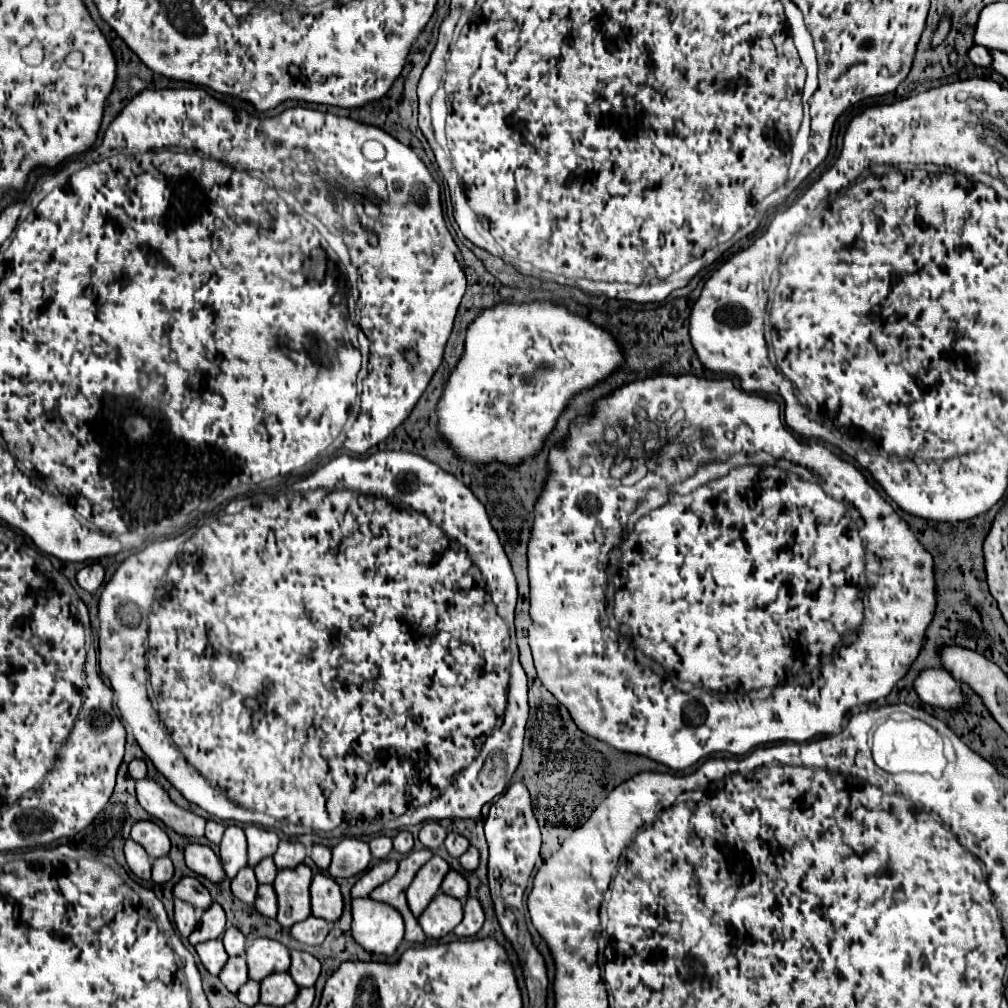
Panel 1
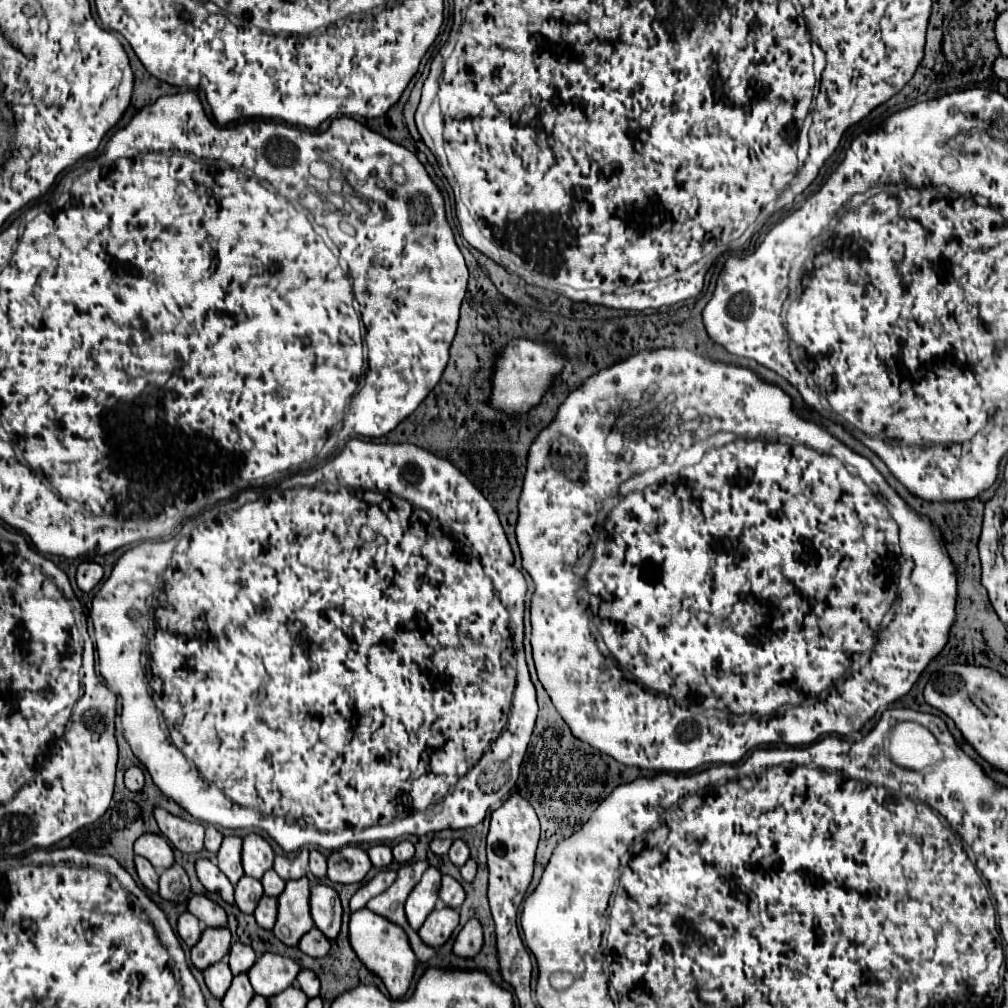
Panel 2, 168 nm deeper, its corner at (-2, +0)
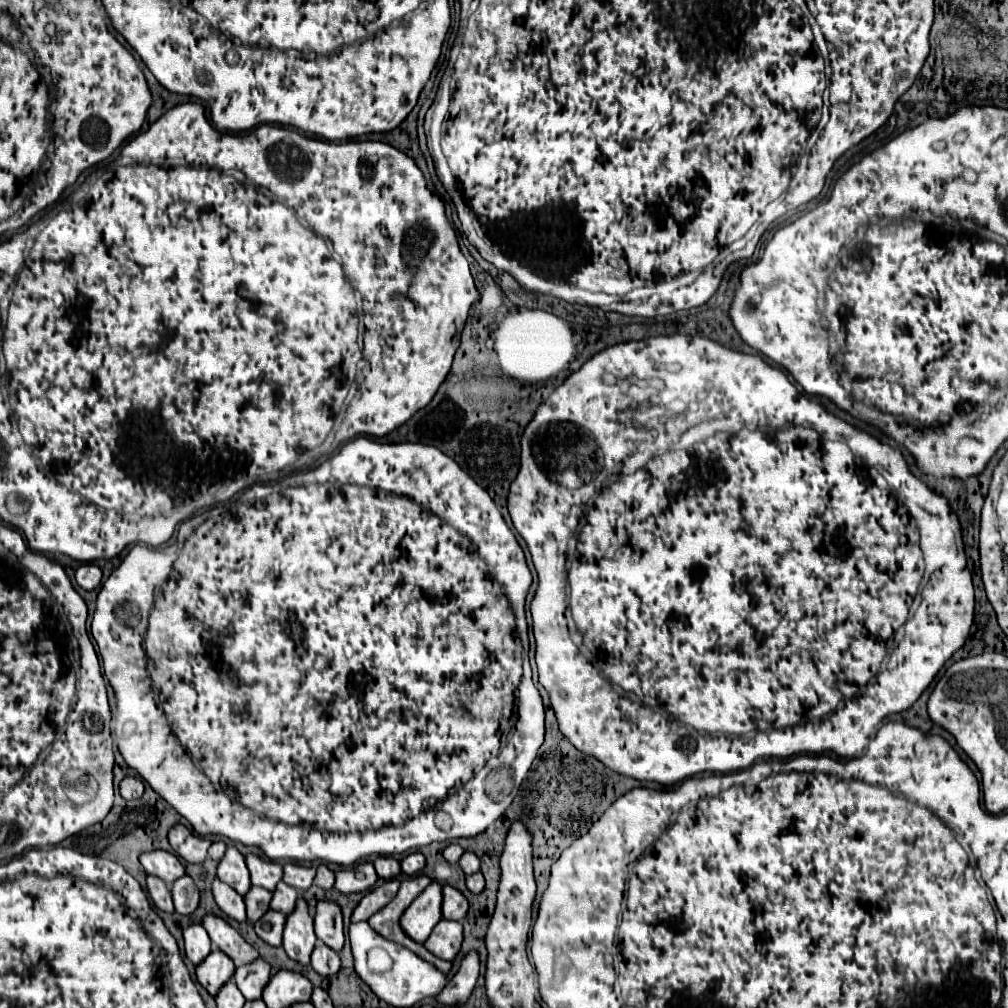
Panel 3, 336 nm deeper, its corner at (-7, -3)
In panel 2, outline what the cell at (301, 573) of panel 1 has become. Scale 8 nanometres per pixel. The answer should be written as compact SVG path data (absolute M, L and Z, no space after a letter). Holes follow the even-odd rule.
M355 437L346 443L346 447L340 451L338 457L334 457L332 461L328 461L322 469L316 469L316 471L304 473L304 475L302 473L292 475L290 479L282 479L280 483L270 485L270 487L264 487L264 489L246 489L246 491L238 493L230 501L216 503L212 509L208 509L202 515L190 519L174 539L160 541L160 543L144 541L144 543L138 543L132 549L128 549L116 561L110 577L96 591L96 595L92 599L90 617L92 617L92 623L94 623L94 637L96 637L96 651L98 651L98 669L100 669L100 675L104 677L106 685L112 687L112 689L116 689L116 693L122 699L120 723L122 723L122 729L124 729L122 735L124 735L126 743L130 745L134 757L148 769L154 785L166 797L170 797L182 809L186 809L194 819L198 819L202 823L208 823L208 825L222 827L222 829L260 829L268 837L272 837L286 853L298 851L300 847L306 847L306 845L318 845L322 849L334 851L334 849L340 849L342 845L388 843L388 841L400 839L404 835L428 835L428 833L436 833L436 831L442 831L442 829L466 829L466 827L474 827L474 825L478 825L486 817L486 813L488 813L490 807L498 807L504 799L508 799L508 795L510 795L508 791L516 785L516 779L518 779L518 773L520 773L520 765L524 761L524 755L526 755L526 749L528 749L528 743L530 743L534 725L536 725L536 715L538 715L536 691L534 691L534 683L532 683L530 678L523 646L524 601L526 601L528 583L526 583L522 571L514 567L514 555L512 555L510 543L506 539L506 533L504 533L504 529L502 529L502 525L498 521L498 513L494 513L494 507L490 505L490 501L448 459L436 457L434 453L430 453L430 451L426 451L422 447L416 447L412 443L372 443L370 440L365 441Z

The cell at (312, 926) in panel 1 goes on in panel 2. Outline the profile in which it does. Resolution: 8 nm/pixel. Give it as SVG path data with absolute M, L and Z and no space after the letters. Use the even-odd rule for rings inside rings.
M314 927L314 929L310 929L310 931L302 937L298 949L300 949L302 953L314 957L314 959L320 959L320 957L326 957L326 955L328 955L328 951L330 951L330 941L324 937L322 931L318 931L318 929Z

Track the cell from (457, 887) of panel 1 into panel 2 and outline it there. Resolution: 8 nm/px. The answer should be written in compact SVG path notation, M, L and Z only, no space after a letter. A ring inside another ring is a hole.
M444 875L442 877L442 887L440 887L440 899L446 903L446 907L452 907L452 909L458 911L462 901L464 901L462 885L454 877Z

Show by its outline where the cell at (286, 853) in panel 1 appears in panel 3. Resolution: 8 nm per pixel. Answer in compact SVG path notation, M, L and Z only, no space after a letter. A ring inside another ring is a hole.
M285 864L285 876L283 882L293 886L299 892L305 892L315 878L315 866L301 866L301 864Z

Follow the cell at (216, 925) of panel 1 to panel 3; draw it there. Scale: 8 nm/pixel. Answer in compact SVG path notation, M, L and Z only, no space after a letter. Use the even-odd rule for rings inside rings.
M213 950L201 964L197 964L197 980L199 984L215 996L219 986L223 986L235 972L233 960L219 950Z

